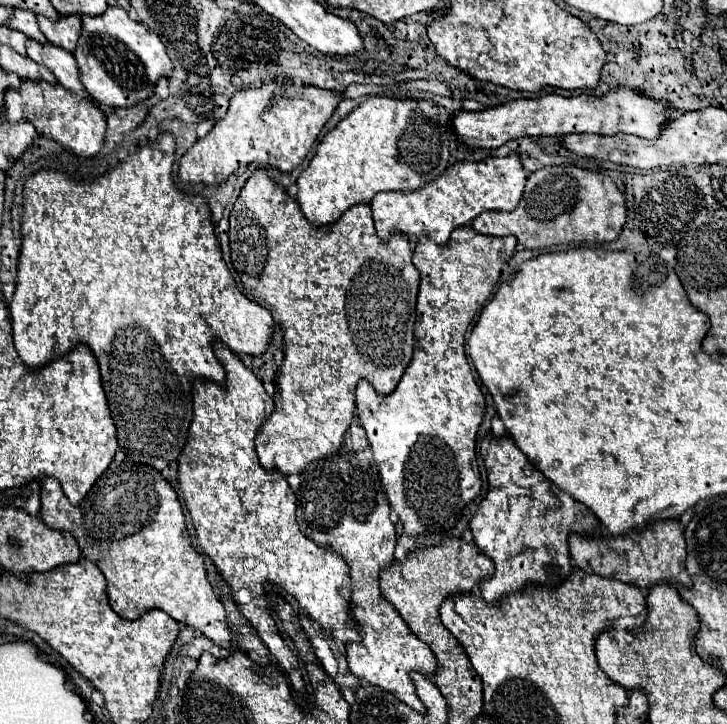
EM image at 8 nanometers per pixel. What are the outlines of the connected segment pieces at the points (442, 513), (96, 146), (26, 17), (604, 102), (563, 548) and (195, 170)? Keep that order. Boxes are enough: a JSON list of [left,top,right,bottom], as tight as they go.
[[357,226,515,534],[5,80,105,156],[9,8,47,42],[453,88,669,148],[469,434,601,604],[179,82,343,186]]

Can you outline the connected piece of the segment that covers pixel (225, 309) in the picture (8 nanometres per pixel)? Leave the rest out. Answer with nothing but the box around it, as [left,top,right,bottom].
[9,132,273,472]

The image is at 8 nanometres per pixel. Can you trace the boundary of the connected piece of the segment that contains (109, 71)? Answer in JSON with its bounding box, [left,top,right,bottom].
[73,8,173,108]

